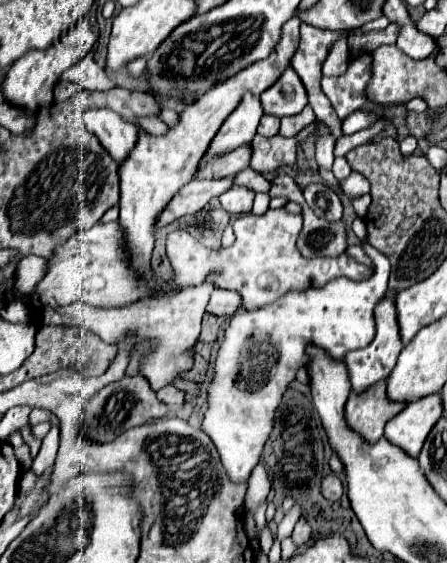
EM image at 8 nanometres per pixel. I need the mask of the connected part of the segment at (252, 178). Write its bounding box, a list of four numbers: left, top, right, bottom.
[235,169,271,193]

